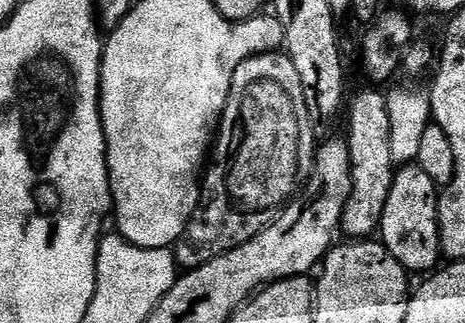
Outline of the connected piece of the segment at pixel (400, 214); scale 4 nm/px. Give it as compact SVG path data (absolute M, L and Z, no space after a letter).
M415 162L403 165L393 175L390 198L386 198L386 210L382 210L378 236L409 274L431 273L441 263L439 205L437 184L430 182L428 175Z

